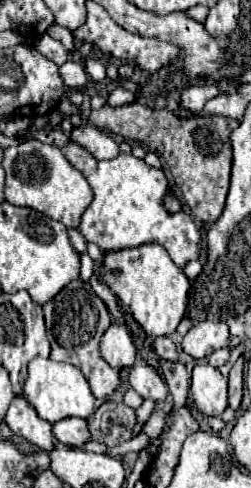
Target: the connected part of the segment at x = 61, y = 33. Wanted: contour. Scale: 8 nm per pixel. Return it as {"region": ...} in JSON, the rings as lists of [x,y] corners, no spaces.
{"region":[[[52,24],[48,30],[46,30],[48,36],[52,36],[54,40],[62,42],[66,50],[74,50],[74,42],[72,42],[72,32],[64,26],[58,26],[58,24]]]}

